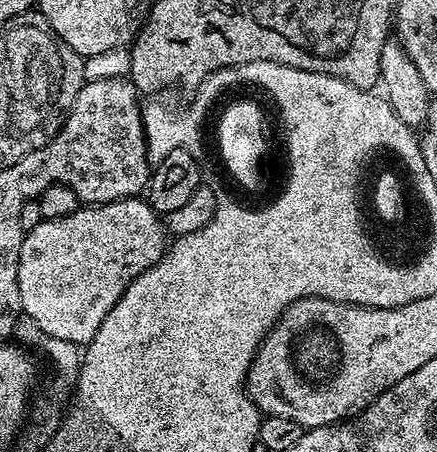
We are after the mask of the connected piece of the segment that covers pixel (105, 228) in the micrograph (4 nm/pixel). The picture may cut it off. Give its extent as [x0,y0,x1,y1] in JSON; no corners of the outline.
[20,198,167,346]

